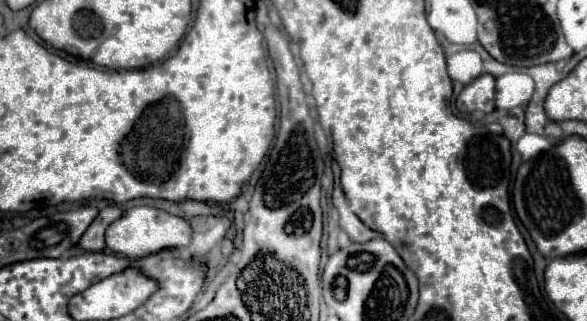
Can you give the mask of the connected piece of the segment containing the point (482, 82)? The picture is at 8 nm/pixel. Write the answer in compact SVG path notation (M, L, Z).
M481 75L473 83L465 85L457 97L459 111L461 111L461 105L465 107L465 111L491 113L495 109L495 77Z

